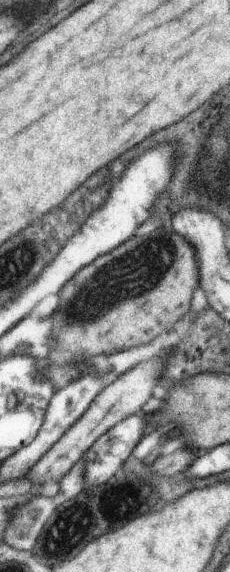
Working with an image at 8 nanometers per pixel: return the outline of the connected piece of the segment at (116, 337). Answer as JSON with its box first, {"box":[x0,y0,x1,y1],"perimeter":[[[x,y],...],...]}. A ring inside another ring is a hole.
{"box":[48,229,198,357],"perimeter":[[[164,229],[154,231],[152,235],[146,237],[128,239],[124,247],[120,245],[115,250],[96,258],[58,293],[58,307],[48,318],[48,327],[52,329],[50,351],[56,349],[72,351],[85,354],[87,357],[110,355],[114,351],[147,345],[158,335],[174,330],[190,311],[190,299],[194,287],[198,285],[198,267],[196,259],[194,261],[192,259],[194,259],[192,247],[176,233],[168,235]]]}

